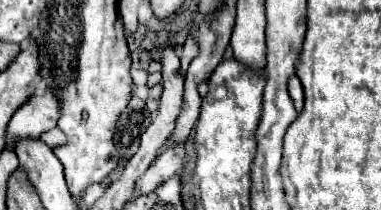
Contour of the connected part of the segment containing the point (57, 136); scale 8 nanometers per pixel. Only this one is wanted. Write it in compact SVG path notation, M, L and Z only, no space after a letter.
M55 127L51 131L45 131L45 135L41 135L41 139L43 139L43 143L47 147L57 147L59 143L65 143L65 135L63 135L63 131L59 127Z

